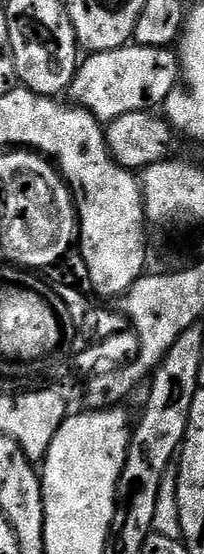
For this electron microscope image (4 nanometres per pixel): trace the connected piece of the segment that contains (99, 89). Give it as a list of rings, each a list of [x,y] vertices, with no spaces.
[[[131,42],[116,50],[89,53],[79,63],[68,85],[69,99],[75,105],[87,108],[99,122],[107,126],[121,115],[149,112],[165,105],[168,94],[172,94],[178,84],[179,75],[177,51],[169,47],[153,48]]]

